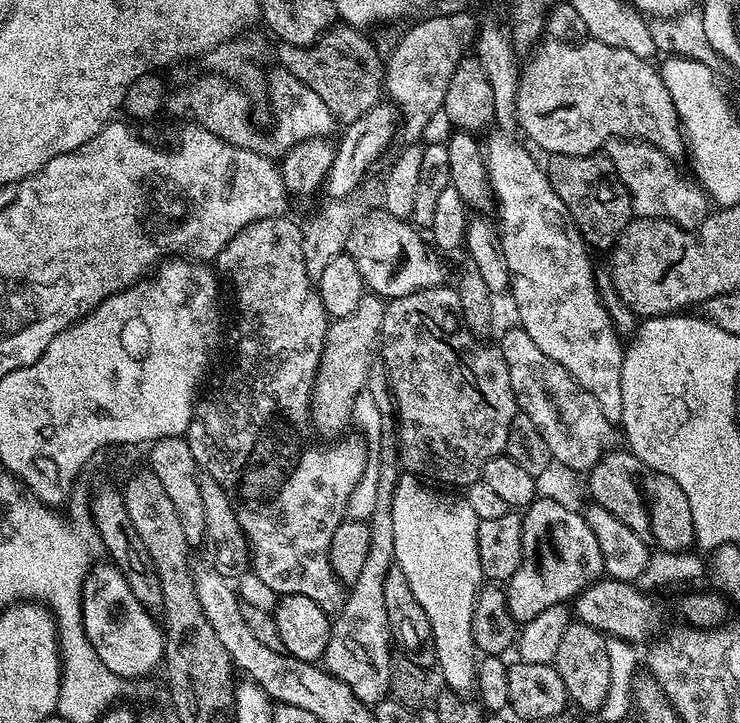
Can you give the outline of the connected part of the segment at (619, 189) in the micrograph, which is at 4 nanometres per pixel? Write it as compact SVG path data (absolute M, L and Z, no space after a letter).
M604 154L552 156L549 161L549 164L546 164L546 171L550 186L564 203L564 211L583 236L585 245L593 249L611 249L620 237L620 231L634 216L628 188L616 179L612 161Z

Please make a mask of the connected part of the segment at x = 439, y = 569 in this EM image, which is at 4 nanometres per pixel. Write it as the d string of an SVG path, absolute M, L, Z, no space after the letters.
M401 483L393 492L392 514L394 524L395 565L402 570L418 604L430 620L433 653L436 666L446 682L445 687L457 695L469 695L475 689L476 647L472 636L473 606L482 586L484 575L477 554L477 526L479 520L467 499L454 498L440 492Z

